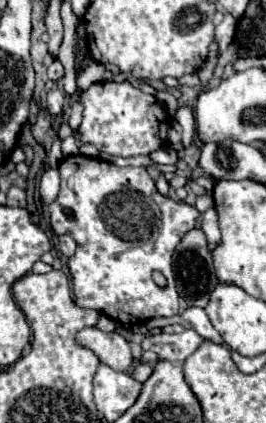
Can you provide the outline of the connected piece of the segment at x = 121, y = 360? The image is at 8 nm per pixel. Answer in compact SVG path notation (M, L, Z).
M90 327L90 329L82 329L76 335L76 343L80 347L90 349L100 359L100 363L104 363L116 371L126 373L134 361L128 341L118 333L104 333L96 327Z

